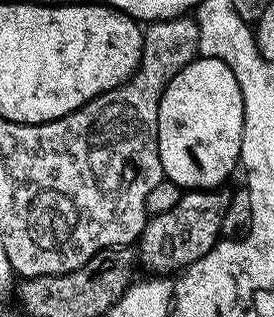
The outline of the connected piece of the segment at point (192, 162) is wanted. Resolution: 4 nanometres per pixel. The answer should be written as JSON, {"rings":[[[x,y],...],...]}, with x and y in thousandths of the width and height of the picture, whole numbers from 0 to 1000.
{"rings":[[[719,183],[697,199],[697,303],[712,312],[712,366],[682,366],[668,391],[642,404],[591,407],[580,435],[580,495],[595,527],[595,552],[624,568],[661,599],[785,599],[843,555],[843,539],[865,530],[887,473],[887,300],[872,281],[865,246],[836,208],[803,199],[796,208],[741,215],[745,192]]]}

